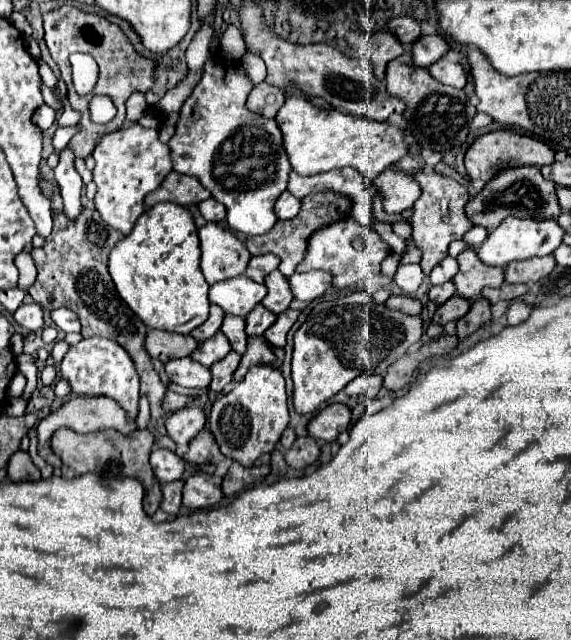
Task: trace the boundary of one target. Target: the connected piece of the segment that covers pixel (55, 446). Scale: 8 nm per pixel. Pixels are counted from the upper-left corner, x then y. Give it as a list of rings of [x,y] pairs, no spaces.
[[[60,428],[54,432],[50,446],[52,452],[66,464],[70,466],[76,474],[100,474],[108,472],[108,478],[136,478],[142,482],[146,490],[146,500],[144,500],[144,512],[152,516],[160,502],[162,502],[162,492],[160,492],[160,482],[156,480],[152,468],[150,468],[150,452],[154,444],[154,434],[150,430],[134,430],[128,436],[120,434],[118,430],[104,430],[104,432],[94,432],[94,434],[78,434],[70,428]]]

